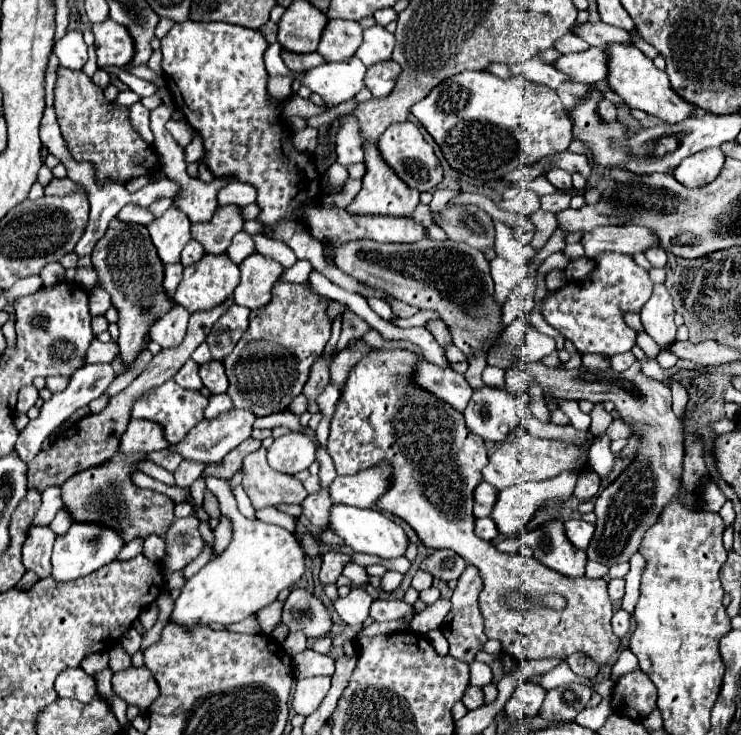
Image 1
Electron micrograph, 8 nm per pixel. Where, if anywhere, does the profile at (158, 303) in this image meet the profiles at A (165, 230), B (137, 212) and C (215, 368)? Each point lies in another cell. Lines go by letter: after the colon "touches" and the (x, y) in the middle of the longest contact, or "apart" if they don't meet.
A: touches (154, 246)
B: touches (130, 222)
C: apart

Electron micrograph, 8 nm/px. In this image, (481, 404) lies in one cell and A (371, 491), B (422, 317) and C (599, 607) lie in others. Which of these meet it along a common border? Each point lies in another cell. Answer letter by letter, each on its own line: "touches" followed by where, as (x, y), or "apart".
A: apart
B: apart
C: touches (472, 431)

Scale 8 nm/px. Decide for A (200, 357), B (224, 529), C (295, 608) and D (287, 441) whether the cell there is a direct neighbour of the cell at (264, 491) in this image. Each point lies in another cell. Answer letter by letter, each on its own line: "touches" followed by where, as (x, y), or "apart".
A: apart
B: apart
C: apart
D: touches (274, 468)

